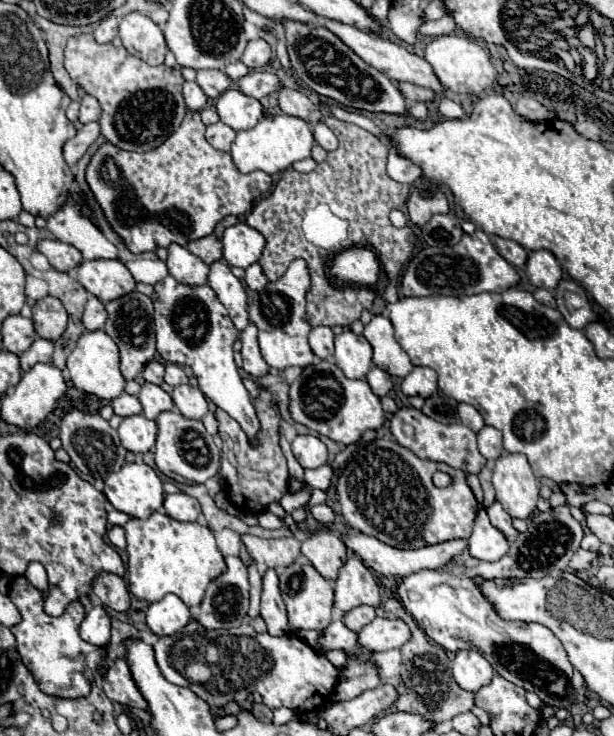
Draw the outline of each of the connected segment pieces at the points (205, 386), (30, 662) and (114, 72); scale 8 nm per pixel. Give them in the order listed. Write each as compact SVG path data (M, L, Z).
M168 275L166 279L154 285L152 303L154 303L154 323L156 323L156 349L160 357L168 363L190 367L202 393L216 407L220 407L232 419L236 419L240 427L246 431L250 443L256 447L260 421L254 409L254 401L248 395L232 357L234 353L232 345L240 337L240 333L232 325L228 311L222 307L212 287L182 285Z
M18 575L10 581L8 597L22 613L22 621L12 627L12 633L16 637L16 649L26 663L28 671L36 679L38 687L46 695L64 697L64 699L78 699L82 695L90 693L92 681L96 675L102 675L106 671L106 649L94 647L86 643L78 629L82 619L86 617L86 611L80 601L74 601L68 605L66 613L62 617L50 617L44 613L44 601L40 591L28 583L26 577Z
M76 35L76 37L68 39L66 53L64 53L64 65L66 65L66 71L70 73L70 77L88 95L92 95L100 101L102 117L98 123L102 127L102 135L118 149L138 151L138 153L152 151L154 147L160 147L180 127L180 123L186 115L186 103L182 97L184 77L178 67L174 67L174 69L170 69L166 65L150 67L142 59L130 55L124 47L114 47L112 43L106 43L106 45L96 43L92 35Z

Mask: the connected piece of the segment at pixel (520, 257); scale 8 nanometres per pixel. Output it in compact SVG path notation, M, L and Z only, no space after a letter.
M496 237L494 239L496 247L498 247L498 253L514 267L526 267L526 259L528 259L528 251L518 245L516 241L510 241L510 239L502 239L502 237Z

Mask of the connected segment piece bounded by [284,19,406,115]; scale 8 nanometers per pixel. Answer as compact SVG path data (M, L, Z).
M284 19L286 31L286 49L294 75L314 93L332 99L352 111L368 113L390 113L406 115L406 103L402 91L378 69L362 61L346 43L342 43L330 29L318 27L316 23L298 23Z

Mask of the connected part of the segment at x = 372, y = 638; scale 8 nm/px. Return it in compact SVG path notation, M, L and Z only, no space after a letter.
M376 617L358 633L358 645L370 653L382 653L404 645L410 639L410 631L400 619Z

